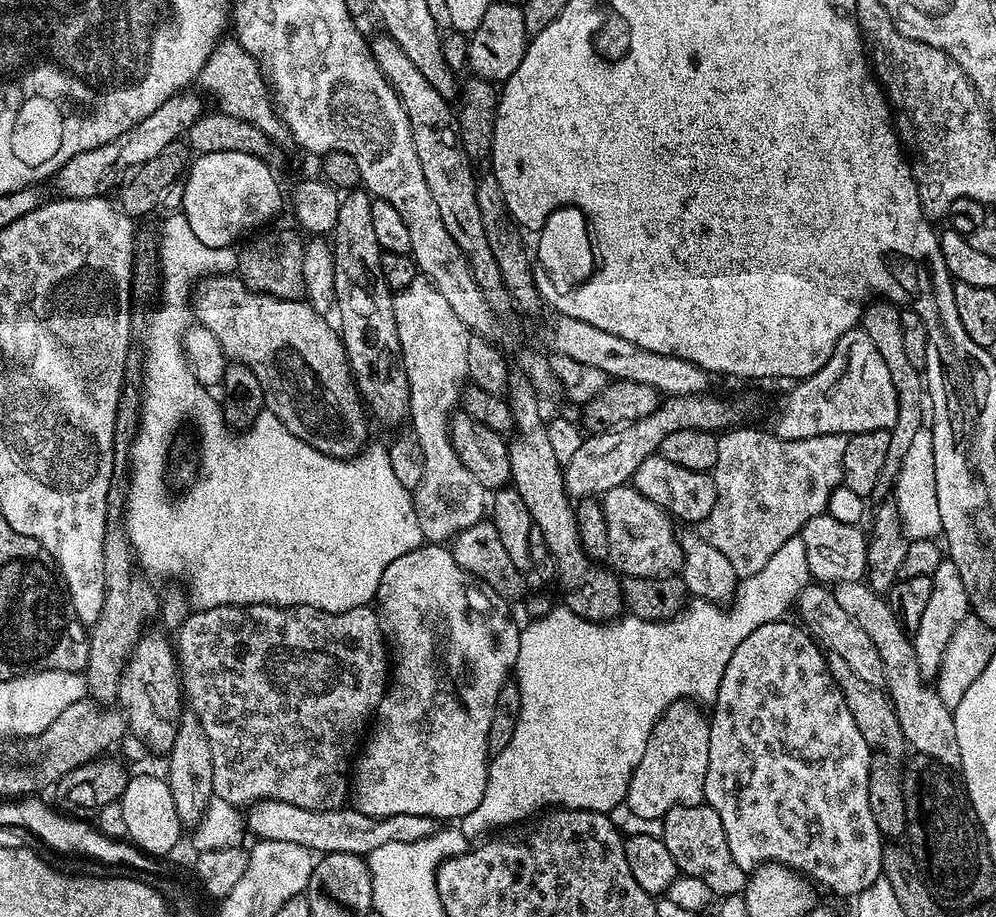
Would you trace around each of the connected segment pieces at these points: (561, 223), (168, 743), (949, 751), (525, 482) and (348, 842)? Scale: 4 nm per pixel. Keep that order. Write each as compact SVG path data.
M552 204L544 212L544 224L536 240L536 252L532 263L532 276L541 301L555 310L559 304L568 304L570 294L575 292L592 277L600 252L596 252L596 236L592 236L592 220L580 204Z
M163 631L151 632L140 637L136 649L124 665L118 704L128 717L129 733L133 737L136 735L146 747L167 754L174 746L174 736L178 734L178 722L186 696L182 691L173 641L169 638L168 641Z
M859 580L837 584L834 591L838 606L842 606L846 614L855 618L857 626L866 630L866 638L870 638L870 642L874 642L878 650L884 667L882 684L896 711L898 726L902 726L902 734L907 747L913 753L933 756L938 763L949 770L959 769L960 755L958 754L958 738L954 734L952 709L944 705L935 687L928 685L927 688L924 685L927 683L918 670L918 662L909 633L905 632L894 618L887 599L872 591L867 583Z
M520 374L517 375L517 380L515 377L509 383L506 396L506 403L512 409L515 432L511 437L513 440L508 444L512 475L510 484L522 498L522 502L526 502L526 510L530 510L534 527L542 530L542 536L546 538L546 544L554 554L555 583L560 584L560 592L564 595L563 607L574 610L574 614L587 620L611 622L625 611L620 580L615 571L609 570L603 563L594 562L586 554L586 550L582 550L582 542L578 538L576 509L564 488L564 468L558 458L554 458L554 449L550 447L545 417L539 416L540 404L536 401L538 393L531 382Z
M262 800L247 809L246 828L253 832L256 840L273 840L274 842L294 842L306 846L314 854L337 852L338 854L358 854L367 857L369 852L378 850L390 842L422 842L422 838L433 836L438 831L437 821L420 814L394 814L393 816L371 816L362 814L354 806L335 808L334 810L306 810L281 800Z

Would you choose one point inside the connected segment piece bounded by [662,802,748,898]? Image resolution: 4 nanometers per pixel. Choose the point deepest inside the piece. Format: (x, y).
(693, 834)

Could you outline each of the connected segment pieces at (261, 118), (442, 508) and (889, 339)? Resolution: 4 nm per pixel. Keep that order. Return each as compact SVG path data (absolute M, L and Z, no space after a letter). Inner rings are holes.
M221 42L216 45L206 66L202 66L200 71L199 91L205 97L212 96L215 107L227 116L240 118L242 122L253 124L270 138L276 138L282 132L282 125L280 117L276 115L276 105L272 103L272 93L268 91L268 82L260 71L260 64L239 43L231 43Z
M418 278L401 292L395 293L394 297L393 310L400 343L400 358L405 376L409 380L408 415L410 423L412 422L410 431L416 436L422 452L422 476L416 490L412 492L412 505L418 514L418 526L425 541L443 545L451 542L462 530L485 519L490 508L489 493L482 482L478 482L478 478L474 478L474 474L470 474L470 470L462 466L462 458L458 458L452 445L450 431L450 417L457 411L466 387L466 346L470 333L466 325L458 319L458 314L450 310L450 302L446 302L446 298L438 294L436 287L423 278Z
M875 301L869 303L861 316L860 326L878 350L886 370L889 371L890 380L894 385L895 398L898 400L898 413L895 424L889 429L890 443L886 450L882 471L876 483L875 495L880 498L893 491L897 475L901 470L902 461L910 450L911 443L923 433L926 424L926 386L921 371L912 366L910 358L906 355L906 346L903 345L902 328L900 320L901 311L887 301Z

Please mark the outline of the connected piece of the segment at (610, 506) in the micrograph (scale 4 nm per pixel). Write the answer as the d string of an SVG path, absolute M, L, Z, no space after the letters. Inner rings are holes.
M623 484L605 493L602 496L602 503L606 514L606 534L610 541L608 560L611 567L621 577L662 578L663 576L677 575L683 569L684 551L680 545L680 538L677 529L672 529L673 521L663 508L659 508L657 504L650 502L640 491L628 484Z

